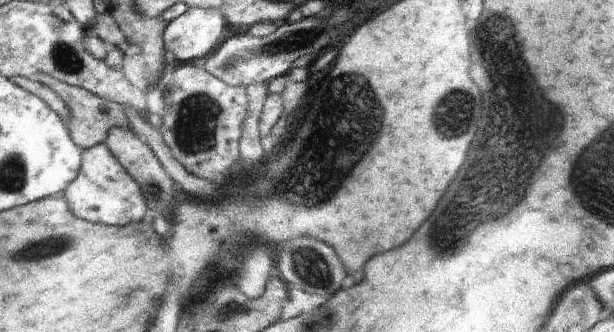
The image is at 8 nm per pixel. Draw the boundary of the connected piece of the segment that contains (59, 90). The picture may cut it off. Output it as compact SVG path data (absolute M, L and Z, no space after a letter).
M38 74L35 77L35 80L46 85L46 87L50 87L52 91L64 101L67 107L71 109L70 123L68 123L66 127L70 138L80 147L80 149L90 150L94 146L102 145L102 143L107 141L111 131L115 130L116 127L128 129L128 131L132 131L136 137L142 138L140 133L134 131L131 119L119 104L102 99L102 97L87 91L84 88L72 86L68 83L62 83L62 81L55 79L52 75Z

